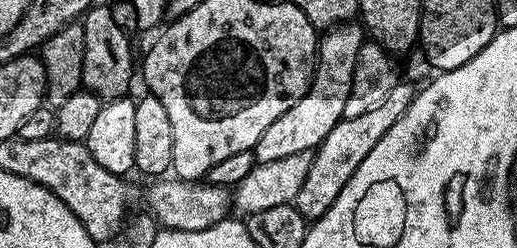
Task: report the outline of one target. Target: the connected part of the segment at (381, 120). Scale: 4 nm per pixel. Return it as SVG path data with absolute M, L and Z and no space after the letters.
M399 82L392 86L388 98L384 98L380 106L366 111L365 114L359 114L356 118L341 119L336 126L332 126L332 130L328 130L328 138L324 138L324 142L314 152L308 178L304 178L304 186L300 186L300 194L296 194L293 203L307 221L319 220L330 209L340 190L344 190L348 178L352 178L356 166L360 166L360 162L368 158L368 150L372 150L372 146L376 146L376 142L380 142L380 138L384 138L390 127L405 114L415 95L416 88L413 83Z

